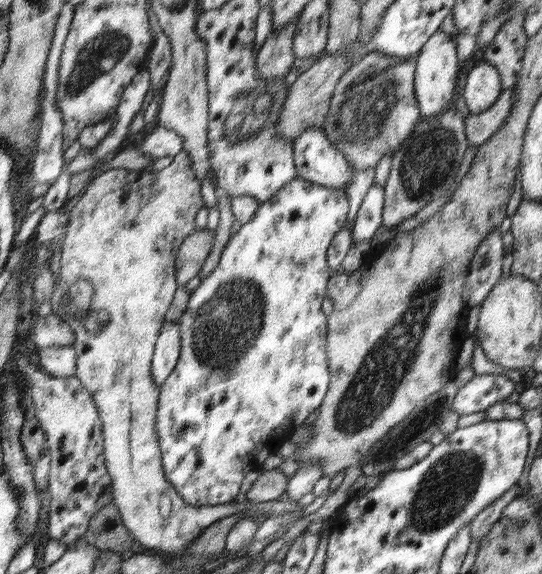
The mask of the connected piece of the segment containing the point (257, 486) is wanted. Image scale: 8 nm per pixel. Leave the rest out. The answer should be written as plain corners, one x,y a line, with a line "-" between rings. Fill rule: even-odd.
280,469
262,470
257,481
246,493
251,502
268,502
279,499
288,487
288,478

